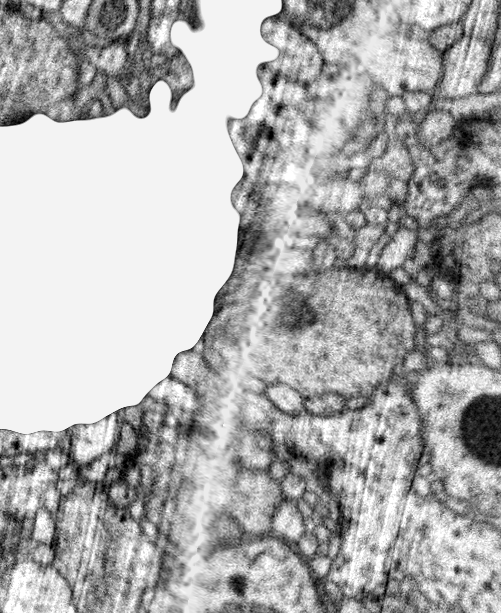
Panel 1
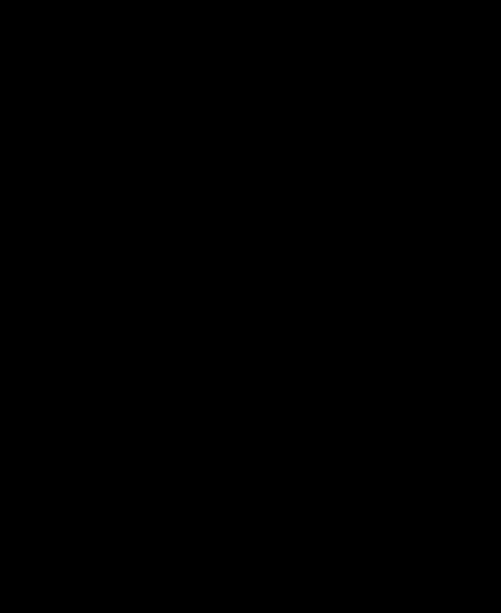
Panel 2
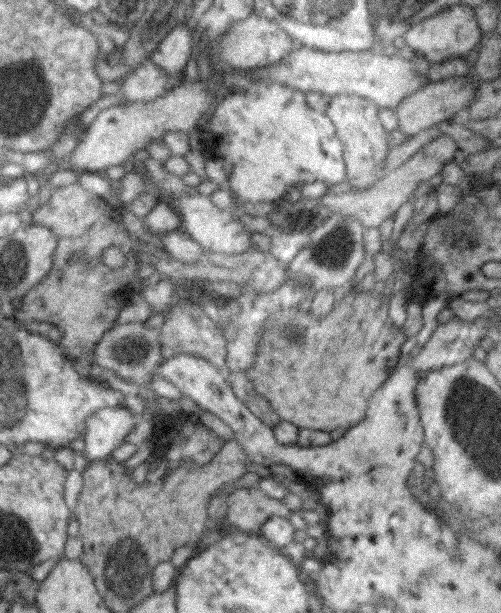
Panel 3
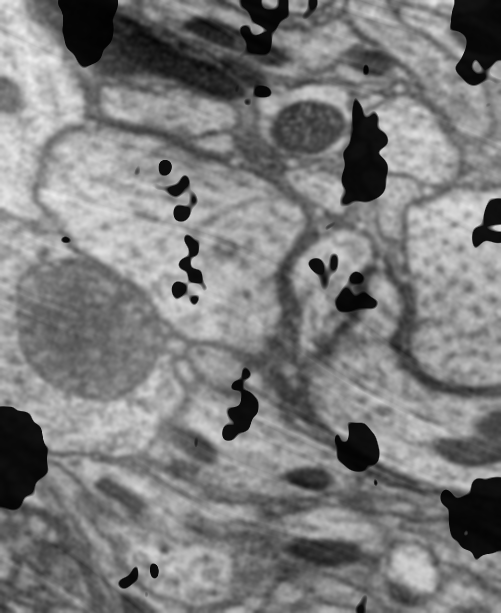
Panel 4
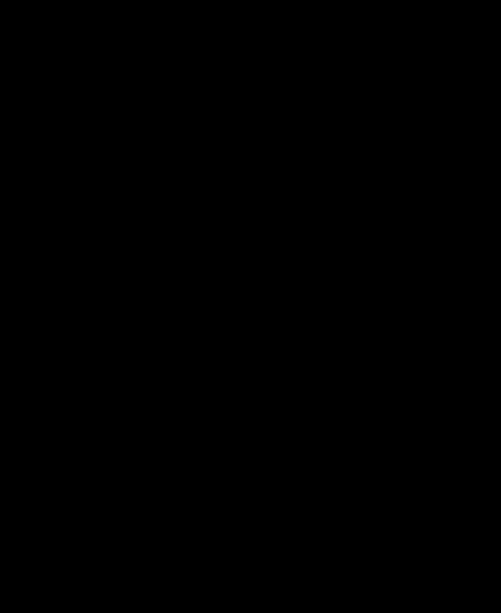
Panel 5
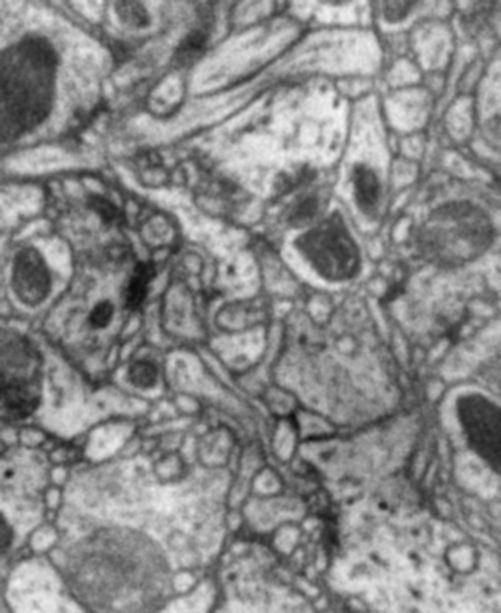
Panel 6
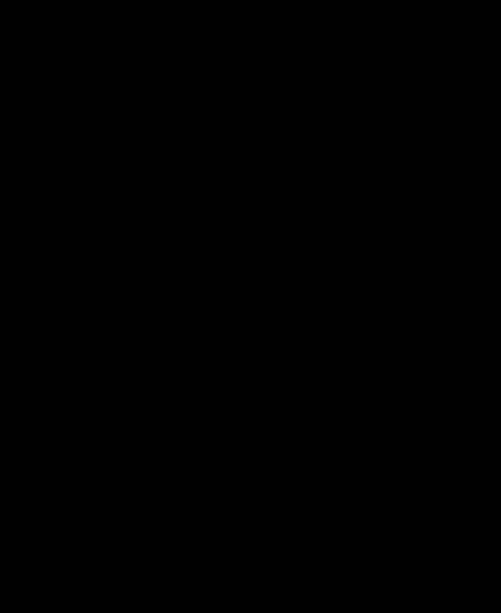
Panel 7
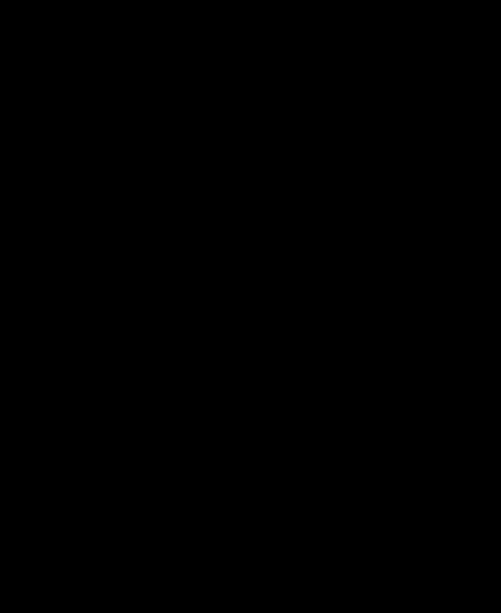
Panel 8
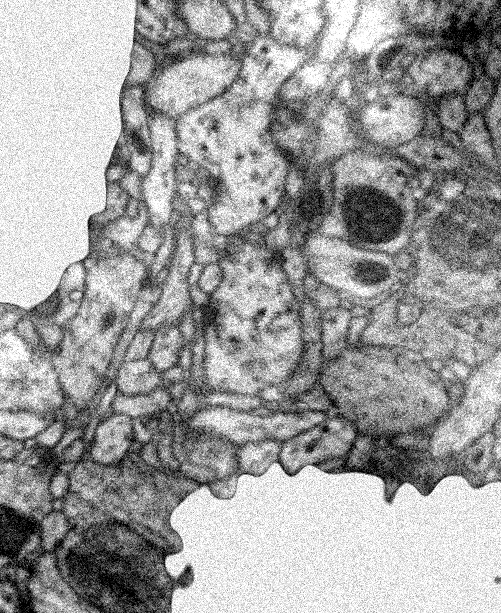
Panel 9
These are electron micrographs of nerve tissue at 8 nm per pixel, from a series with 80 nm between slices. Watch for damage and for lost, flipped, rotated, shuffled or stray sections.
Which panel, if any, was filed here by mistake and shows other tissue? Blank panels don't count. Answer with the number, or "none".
4

